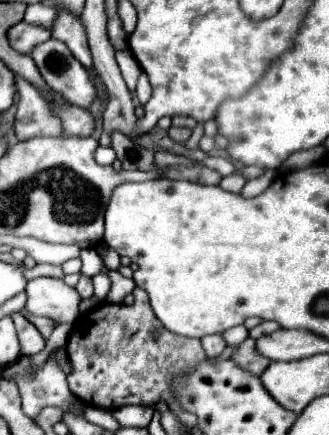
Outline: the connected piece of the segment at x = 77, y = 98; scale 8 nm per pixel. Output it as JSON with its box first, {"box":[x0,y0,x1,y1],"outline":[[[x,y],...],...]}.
{"box":[30,38,98,108],"outline":[[[50,38],[48,42],[44,42],[44,46],[36,46],[30,56],[36,62],[38,72],[42,74],[42,78],[50,86],[50,90],[58,92],[66,102],[70,102],[74,106],[80,106],[80,108],[90,108],[92,102],[98,98],[98,90],[96,90],[96,84],[92,80],[94,78],[92,72],[88,68],[84,68],[72,56],[72,52],[68,52],[68,46],[64,42]]]}

